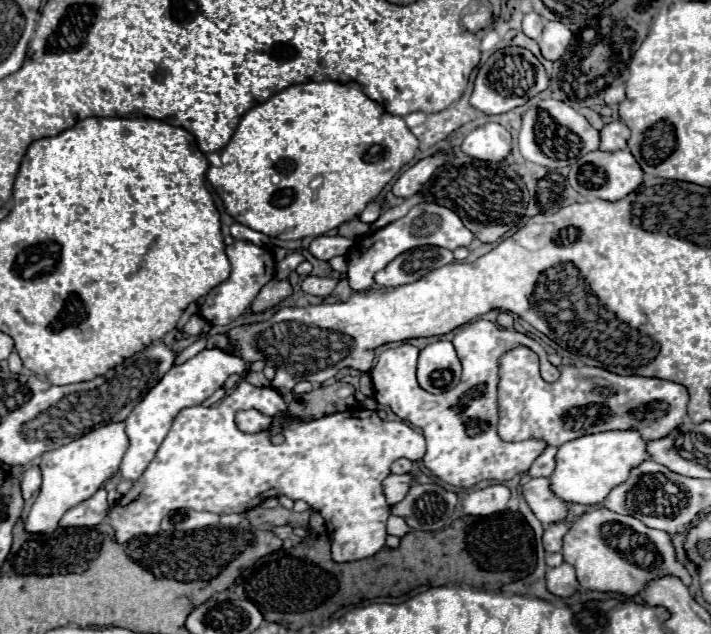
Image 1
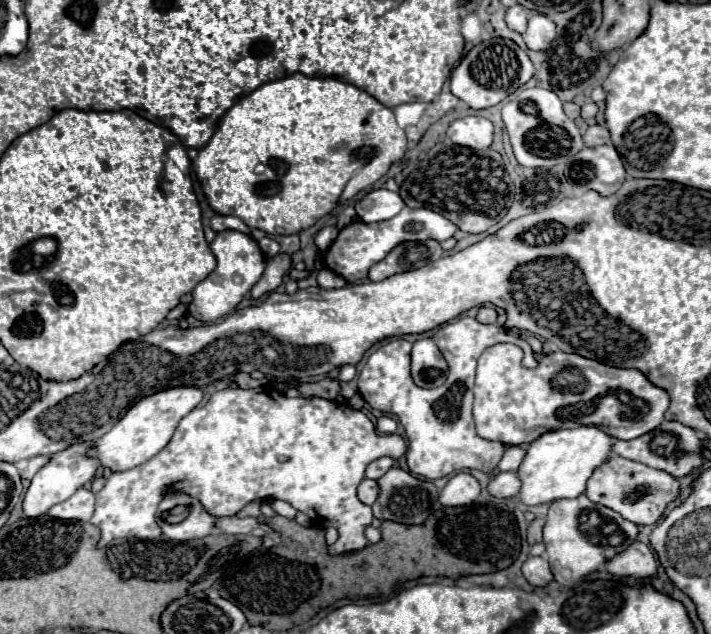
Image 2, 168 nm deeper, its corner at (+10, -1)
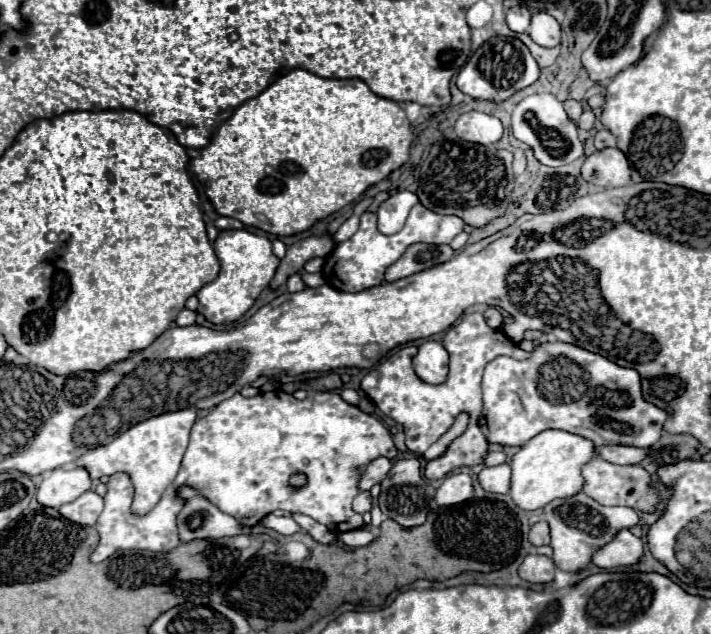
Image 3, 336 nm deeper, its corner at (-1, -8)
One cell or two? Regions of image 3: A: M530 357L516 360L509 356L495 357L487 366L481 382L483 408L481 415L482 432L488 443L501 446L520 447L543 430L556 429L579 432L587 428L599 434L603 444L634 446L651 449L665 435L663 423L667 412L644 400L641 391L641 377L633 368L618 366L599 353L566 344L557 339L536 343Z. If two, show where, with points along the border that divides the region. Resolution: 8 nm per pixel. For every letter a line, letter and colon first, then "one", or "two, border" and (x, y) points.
A: one

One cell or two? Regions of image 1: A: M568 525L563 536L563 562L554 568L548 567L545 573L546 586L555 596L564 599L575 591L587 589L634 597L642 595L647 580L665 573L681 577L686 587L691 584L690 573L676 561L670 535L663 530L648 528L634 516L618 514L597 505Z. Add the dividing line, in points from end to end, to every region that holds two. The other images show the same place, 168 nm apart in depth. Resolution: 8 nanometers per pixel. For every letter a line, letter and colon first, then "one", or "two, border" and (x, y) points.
A: two, border (563, 562), (566, 561), (574, 568), (575, 577), (580, 589)

